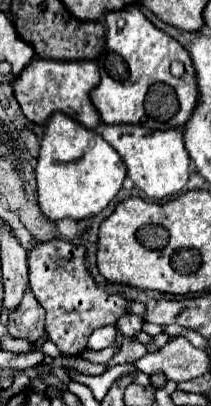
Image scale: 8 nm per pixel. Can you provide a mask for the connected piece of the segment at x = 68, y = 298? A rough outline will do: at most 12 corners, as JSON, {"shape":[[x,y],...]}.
{"shape":[[43,242],[29,284],[65,356],[115,324],[127,300],[99,288],[85,248]]}

